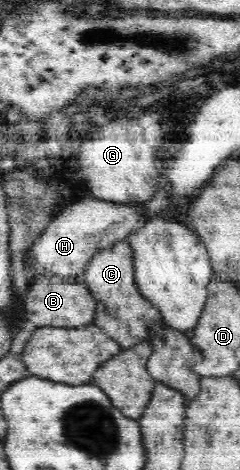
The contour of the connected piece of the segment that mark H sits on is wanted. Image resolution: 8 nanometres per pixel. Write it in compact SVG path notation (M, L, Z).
M101 199L83 200L73 206L67 206L48 224L47 230L36 240L31 248L31 258L27 268L31 281L39 273L55 273L63 277L80 278L85 272L86 264L96 252L137 230L143 222L141 216L147 212L147 206L114 203Z

